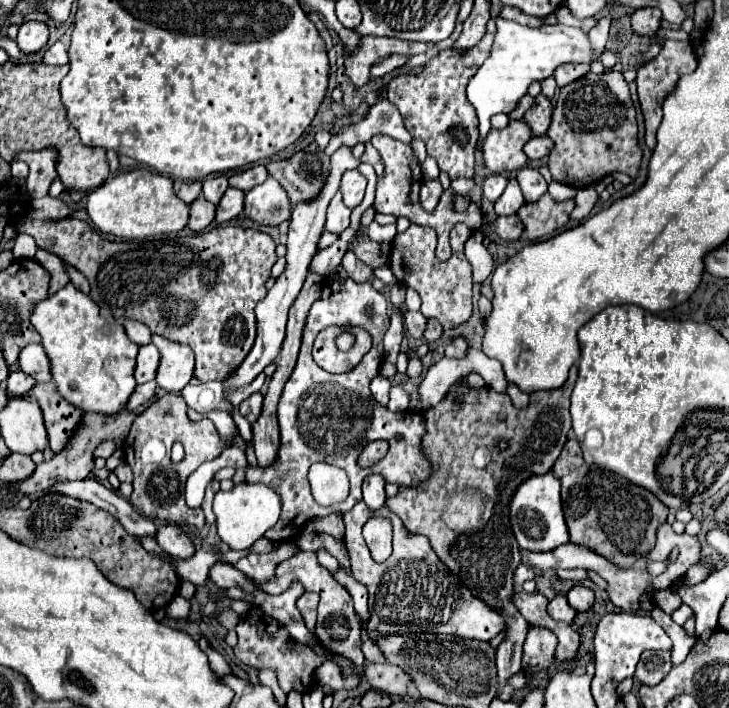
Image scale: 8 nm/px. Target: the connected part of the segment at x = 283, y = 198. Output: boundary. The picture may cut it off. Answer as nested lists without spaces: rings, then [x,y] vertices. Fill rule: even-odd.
[[[268,177],[264,183],[246,193],[244,213],[256,223],[280,225],[282,221],[290,219],[290,201],[282,185]]]

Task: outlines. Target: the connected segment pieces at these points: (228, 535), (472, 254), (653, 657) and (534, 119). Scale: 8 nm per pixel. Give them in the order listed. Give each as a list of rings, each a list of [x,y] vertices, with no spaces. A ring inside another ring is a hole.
[[[238,483],[232,491],[218,491],[214,497],[214,513],[220,539],[232,549],[248,549],[256,539],[276,525],[280,517],[280,497],[268,485]]]
[[[480,231],[472,233],[472,237],[466,241],[466,259],[472,265],[474,283],[484,283],[494,271],[494,259],[486,249],[484,235]]]
[[[646,651],[638,661],[634,677],[644,685],[658,685],[670,667],[670,651]]]
[[[542,93],[534,99],[534,105],[526,111],[524,121],[530,125],[534,135],[546,135],[550,123],[552,123],[552,101],[544,97]]]

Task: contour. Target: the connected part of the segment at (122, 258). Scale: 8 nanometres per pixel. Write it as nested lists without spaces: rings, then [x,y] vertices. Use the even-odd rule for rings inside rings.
[[[20,219],[18,233],[28,233],[36,239],[36,245],[56,253],[62,261],[76,267],[90,281],[90,297],[108,307],[118,321],[134,319],[150,327],[154,335],[162,335],[170,341],[184,343],[196,353],[198,369],[194,377],[202,383],[222,381],[230,375],[248,355],[256,337],[254,307],[268,293],[266,281],[270,279],[272,265],[276,263],[274,239],[258,229],[242,227],[214,227],[204,235],[154,239],[154,241],[106,241],[96,229],[80,219],[60,221],[30,221]]]

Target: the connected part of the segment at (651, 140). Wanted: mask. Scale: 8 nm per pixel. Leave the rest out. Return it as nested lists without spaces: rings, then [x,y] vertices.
[[[666,40],[660,55],[638,69],[638,77],[636,77],[638,99],[640,99],[640,107],[642,107],[644,121],[646,121],[646,145],[650,149],[656,145],[656,131],[658,131],[660,121],[662,121],[662,101],[664,101],[664,97],[674,89],[678,77],[692,73],[696,69],[696,65],[698,65],[698,58],[690,40]]]

